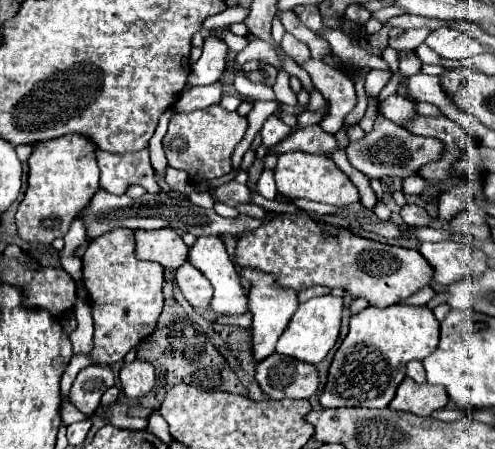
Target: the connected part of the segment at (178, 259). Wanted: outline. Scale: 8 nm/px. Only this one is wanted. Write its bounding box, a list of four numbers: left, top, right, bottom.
[133,229,189,269]

